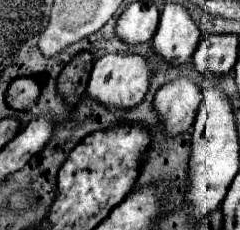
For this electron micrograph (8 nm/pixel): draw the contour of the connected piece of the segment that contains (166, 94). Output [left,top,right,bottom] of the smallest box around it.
[155,77,201,135]

